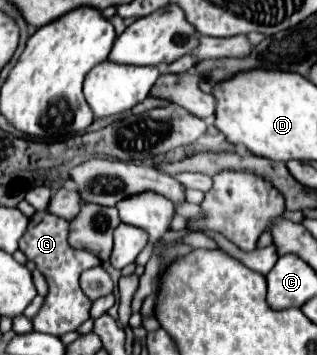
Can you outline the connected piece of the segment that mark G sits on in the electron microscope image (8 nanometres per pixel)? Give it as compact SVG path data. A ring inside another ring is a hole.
M36 212L30 218L28 230L20 242L20 250L46 276L46 282L50 288L48 296L44 300L44 306L40 308L38 316L32 320L34 330L58 336L58 338L68 332L78 330L90 318L92 300L80 288L80 274L84 270L100 266L100 258L96 254L92 254L88 250L76 250L70 246L68 232L70 232L70 222L66 218L54 216L50 212Z

